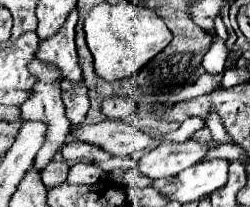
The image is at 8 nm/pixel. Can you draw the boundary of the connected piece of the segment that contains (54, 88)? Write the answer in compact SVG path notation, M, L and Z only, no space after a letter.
M34 59L30 63L30 69L38 77L38 83L34 85L34 95L20 107L20 121L22 123L24 121L42 121L48 127L46 129L46 141L34 159L34 169L42 171L54 159L54 155L60 151L60 147L66 143L66 135L70 133L70 123L64 117L64 105L60 99L60 71L56 71L52 65L40 63L38 59Z

